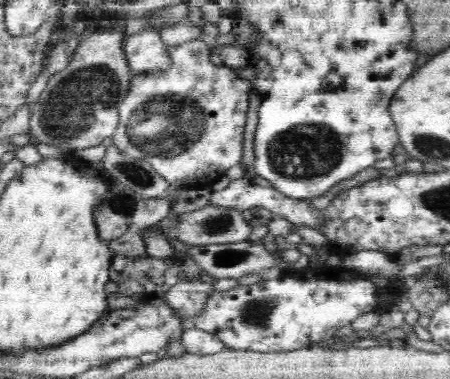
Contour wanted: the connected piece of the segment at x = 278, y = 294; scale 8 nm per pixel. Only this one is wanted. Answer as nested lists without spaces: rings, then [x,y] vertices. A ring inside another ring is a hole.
[[[327,274],[314,278],[281,276],[248,286],[238,284],[231,290],[217,290],[209,296],[204,312],[193,318],[191,325],[219,337],[229,349],[259,353],[291,352],[311,346],[312,343],[331,342],[339,329],[351,327],[353,320],[364,315],[365,311],[376,311],[371,299],[379,297],[377,288],[366,276],[340,280]]]

